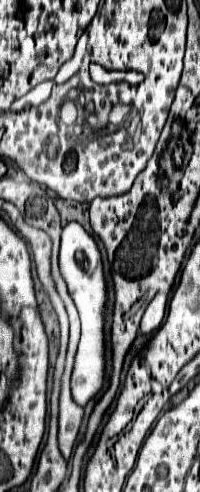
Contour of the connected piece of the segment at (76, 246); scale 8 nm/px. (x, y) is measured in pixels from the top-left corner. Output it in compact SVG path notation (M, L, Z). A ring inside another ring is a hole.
M69 222L61 232L59 248L59 272L67 284L69 296L73 298L81 316L81 340L75 354L75 364L71 372L71 396L79 406L85 406L89 398L97 396L103 386L103 314L105 314L105 274L101 264L101 254L97 242L79 222Z

